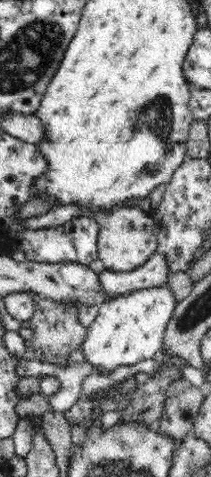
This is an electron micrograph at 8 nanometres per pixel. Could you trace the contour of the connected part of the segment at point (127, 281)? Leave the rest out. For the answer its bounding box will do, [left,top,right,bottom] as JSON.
[98,253,168,300]

